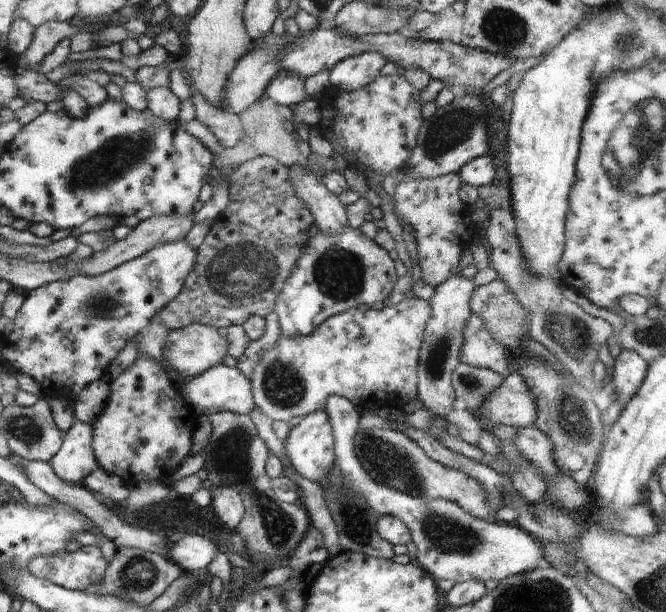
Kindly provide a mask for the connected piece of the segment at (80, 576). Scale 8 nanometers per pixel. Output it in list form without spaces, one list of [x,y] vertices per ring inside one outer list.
[[[94,545],[80,547],[74,552],[64,550],[53,555],[38,555],[27,567],[39,579],[84,591],[88,585],[97,583],[103,577],[108,563]]]

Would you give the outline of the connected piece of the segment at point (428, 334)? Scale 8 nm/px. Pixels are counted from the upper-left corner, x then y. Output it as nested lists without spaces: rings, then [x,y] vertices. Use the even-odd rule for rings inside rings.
[[[454,274],[439,284],[435,288],[434,296],[429,299],[431,317],[426,323],[424,340],[419,350],[417,396],[422,400],[424,409],[434,417],[446,419],[453,409],[452,402],[456,396],[451,376],[460,363],[463,330],[472,314],[469,302],[474,289],[472,280],[461,274]]]

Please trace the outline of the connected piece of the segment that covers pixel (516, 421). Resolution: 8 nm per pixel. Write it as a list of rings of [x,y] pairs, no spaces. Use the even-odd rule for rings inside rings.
[[[510,372],[482,403],[478,418],[490,426],[510,425],[521,429],[535,424],[537,402],[524,378]]]

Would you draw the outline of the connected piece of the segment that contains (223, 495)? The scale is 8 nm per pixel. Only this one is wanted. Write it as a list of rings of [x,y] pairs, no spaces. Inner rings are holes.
[[[224,481],[222,486],[211,488],[212,506],[211,510],[216,512],[216,516],[232,530],[236,530],[238,523],[242,520],[245,508],[239,491],[227,485]]]

